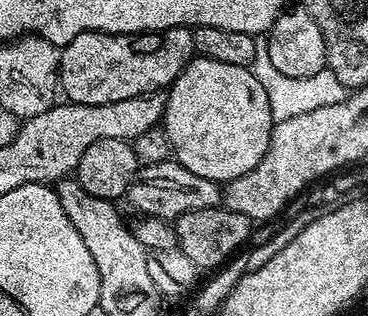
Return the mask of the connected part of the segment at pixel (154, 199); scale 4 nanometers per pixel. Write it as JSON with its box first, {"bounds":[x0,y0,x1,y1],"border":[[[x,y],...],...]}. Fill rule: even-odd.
{"bounds":[126,158,222,222],"border":[[[169,158],[157,165],[141,167],[136,179],[128,187],[126,200],[132,203],[134,211],[140,212],[136,214],[141,217],[174,222],[190,210],[221,207],[222,188],[217,181],[193,174],[175,158]]]}

